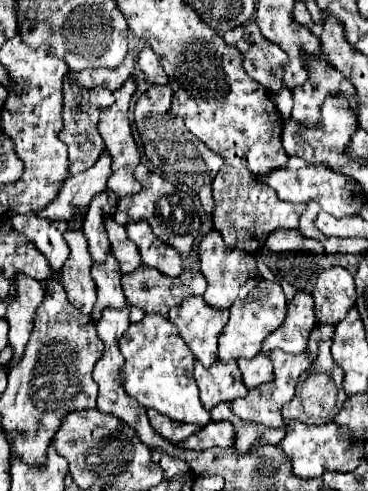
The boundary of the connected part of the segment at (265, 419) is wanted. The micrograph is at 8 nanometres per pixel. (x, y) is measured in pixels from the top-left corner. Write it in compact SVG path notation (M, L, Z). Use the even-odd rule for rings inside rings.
M274 349L274 353L270 353L268 357L270 357L270 361L272 361L272 365L274 365L274 381L250 389L244 399L238 399L238 401L232 403L232 411L234 411L240 419L256 421L256 423L262 423L262 425L266 425L266 427L280 427L280 425L282 425L282 415L280 415L282 405L288 403L288 401L294 397L298 377L314 363L314 359L310 357L310 353L292 355L292 353L282 353L280 349Z

